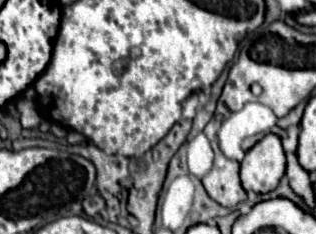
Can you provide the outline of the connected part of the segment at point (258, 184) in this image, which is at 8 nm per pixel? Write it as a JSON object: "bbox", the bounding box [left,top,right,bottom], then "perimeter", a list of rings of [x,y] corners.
{"bbox":[241,133,285,193],"perimeter":[[[273,133],[265,135],[241,161],[241,185],[245,191],[269,193],[285,175],[285,153],[281,139]]]}

